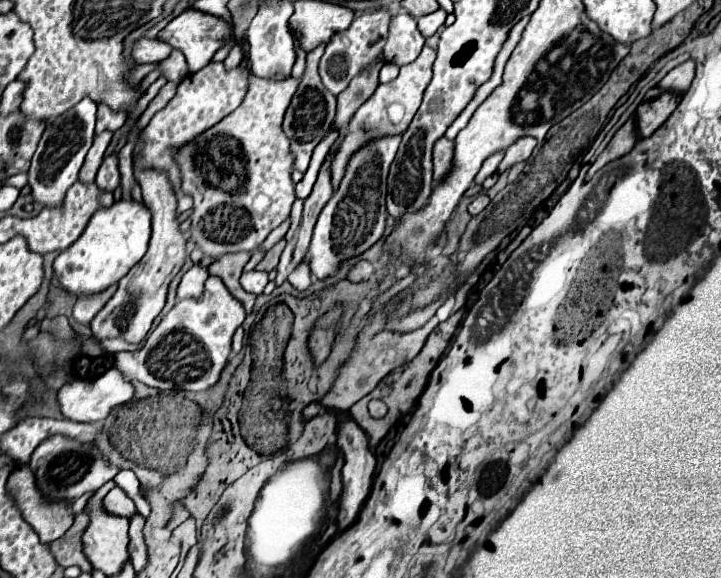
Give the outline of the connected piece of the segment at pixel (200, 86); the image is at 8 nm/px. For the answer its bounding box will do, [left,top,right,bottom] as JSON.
[133,63,250,213]

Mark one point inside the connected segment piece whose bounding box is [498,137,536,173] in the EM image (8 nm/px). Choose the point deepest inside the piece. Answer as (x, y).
(520, 151)

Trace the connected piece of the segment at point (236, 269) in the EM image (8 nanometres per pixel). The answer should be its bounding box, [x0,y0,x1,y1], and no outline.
[208,253,256,313]

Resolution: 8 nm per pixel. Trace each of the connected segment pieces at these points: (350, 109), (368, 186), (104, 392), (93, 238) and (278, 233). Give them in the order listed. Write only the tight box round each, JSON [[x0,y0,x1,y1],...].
[[332,53,384,129],[310,135,400,281],[58,367,134,423],[54,199,152,297],[258,219,290,253]]

